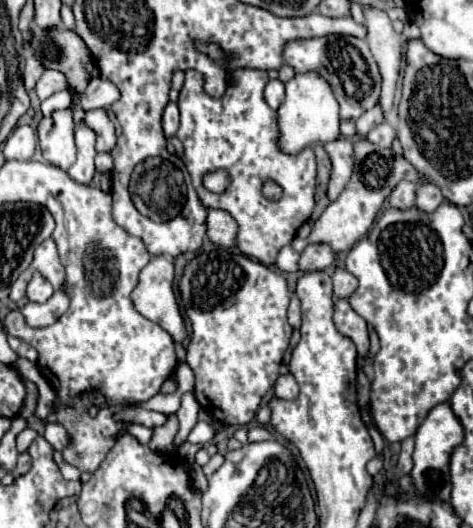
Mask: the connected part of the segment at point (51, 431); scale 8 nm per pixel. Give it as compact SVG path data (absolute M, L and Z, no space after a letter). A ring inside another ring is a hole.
M49 423L49 425L45 427L45 435L43 435L43 437L51 443L51 447L53 447L55 451L63 451L63 447L67 445L67 431L65 431L65 427L59 425L59 423Z

